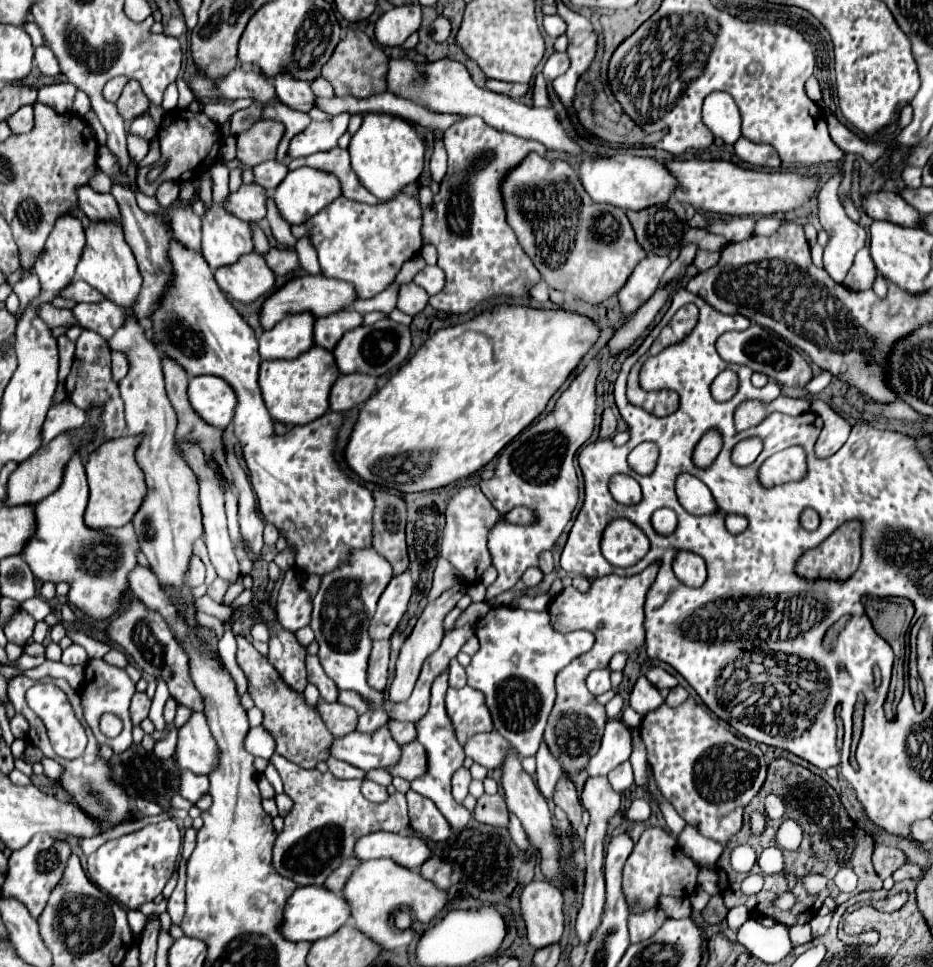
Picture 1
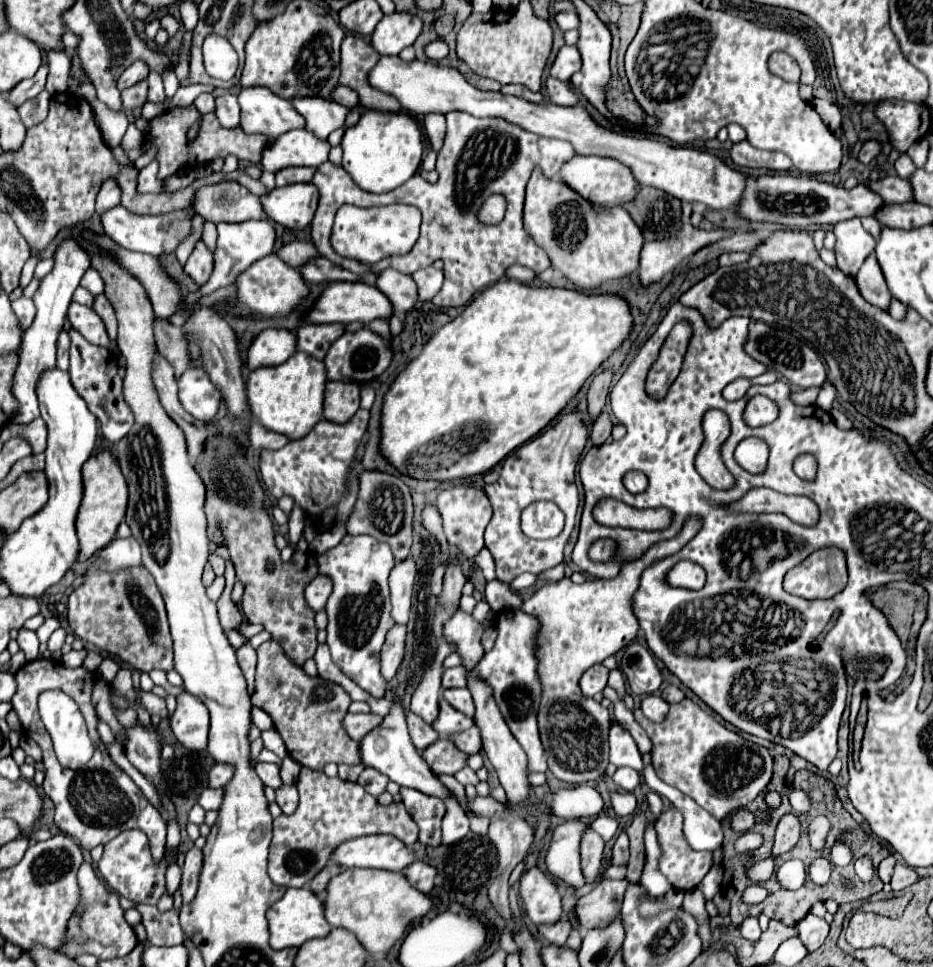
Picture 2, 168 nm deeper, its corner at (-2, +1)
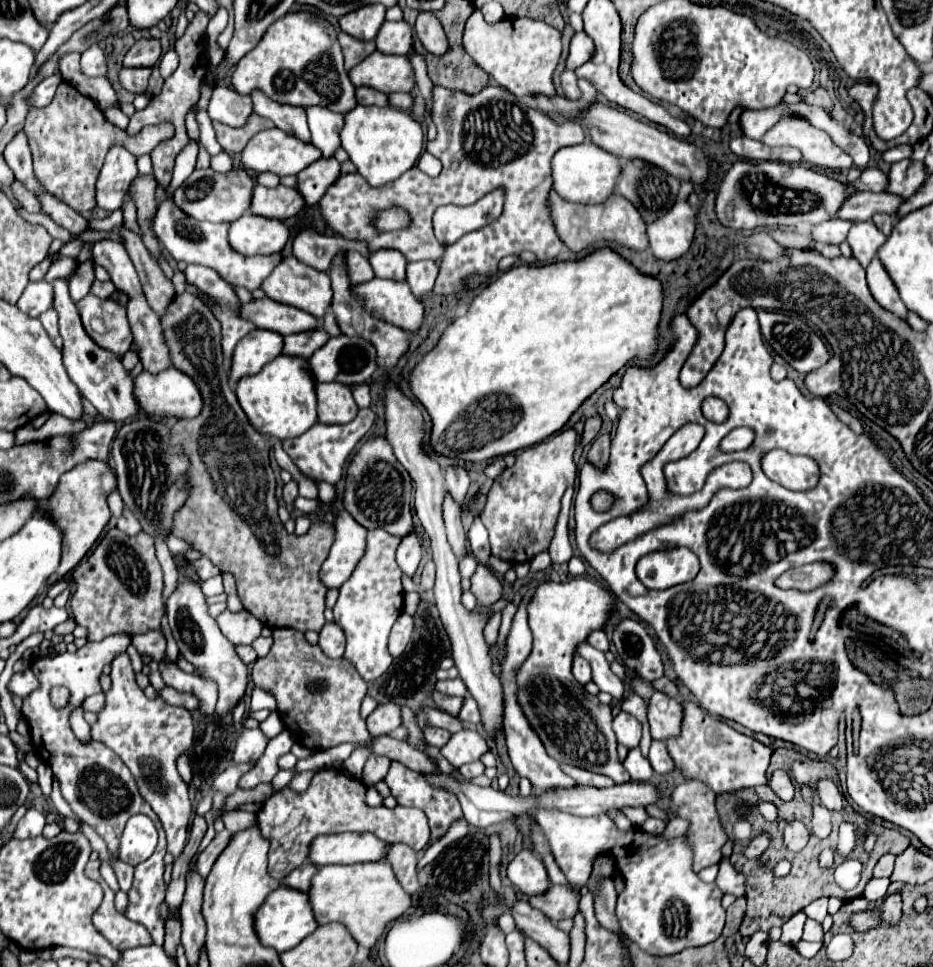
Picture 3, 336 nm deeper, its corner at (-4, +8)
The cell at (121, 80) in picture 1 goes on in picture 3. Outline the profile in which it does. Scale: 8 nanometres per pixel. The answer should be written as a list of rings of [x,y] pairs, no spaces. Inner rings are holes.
[[[141,38],[137,40],[129,52],[125,54],[125,60],[123,60],[123,66],[129,66],[129,68],[141,68],[141,66],[155,66],[161,58],[161,42],[155,40],[155,38]]]

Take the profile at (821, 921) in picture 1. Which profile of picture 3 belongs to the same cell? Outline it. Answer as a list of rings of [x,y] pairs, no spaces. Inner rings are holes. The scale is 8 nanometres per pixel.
[[[807,918],[805,922],[805,930],[803,930],[803,940],[807,942],[821,942],[823,940],[823,928],[819,922]]]

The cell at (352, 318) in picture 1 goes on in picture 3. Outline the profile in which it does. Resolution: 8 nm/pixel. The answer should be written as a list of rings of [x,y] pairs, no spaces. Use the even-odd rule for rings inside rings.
[[[323,328],[311,330],[311,332],[299,332],[299,334],[293,334],[293,336],[285,336],[285,346],[283,346],[281,354],[297,356],[297,358],[309,358],[327,340],[329,340],[329,334]]]

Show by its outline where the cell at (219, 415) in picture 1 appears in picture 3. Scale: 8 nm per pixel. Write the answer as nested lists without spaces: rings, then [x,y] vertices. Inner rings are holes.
[[[173,366],[167,368],[165,372],[159,372],[159,374],[151,374],[151,372],[141,370],[135,376],[133,384],[135,384],[133,394],[137,396],[139,412],[145,416],[155,416],[155,418],[167,422],[173,418],[177,418],[177,420],[179,418],[193,418],[203,408],[203,400],[201,400],[201,394],[199,394],[199,388],[195,386],[195,382]]]

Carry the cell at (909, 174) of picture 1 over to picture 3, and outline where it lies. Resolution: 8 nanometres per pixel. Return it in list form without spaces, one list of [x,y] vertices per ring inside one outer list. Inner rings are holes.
[[[895,146],[895,148],[891,148],[891,150],[887,150],[887,152],[883,152],[883,160],[887,162],[887,164],[893,164],[893,162],[899,162],[899,160],[905,160],[905,158],[909,158],[911,156],[911,146]]]

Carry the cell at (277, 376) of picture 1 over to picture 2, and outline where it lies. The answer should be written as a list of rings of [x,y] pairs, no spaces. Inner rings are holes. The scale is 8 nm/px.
[[[295,353],[281,365],[275,367],[257,367],[247,375],[247,397],[253,415],[267,427],[277,433],[287,435],[289,439],[301,439],[307,435],[315,423],[323,419],[323,399],[325,399],[327,371],[323,361],[311,359],[311,355]]]

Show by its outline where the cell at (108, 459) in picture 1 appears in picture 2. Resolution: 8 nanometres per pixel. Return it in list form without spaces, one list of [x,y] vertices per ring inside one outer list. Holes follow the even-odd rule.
[[[101,449],[95,455],[87,459],[83,465],[83,503],[77,515],[77,535],[79,535],[79,561],[89,561],[99,549],[103,549],[111,539],[117,535],[117,527],[123,521],[123,515],[127,511],[127,479],[123,479],[123,473],[119,471],[119,459],[115,459],[111,449]]]

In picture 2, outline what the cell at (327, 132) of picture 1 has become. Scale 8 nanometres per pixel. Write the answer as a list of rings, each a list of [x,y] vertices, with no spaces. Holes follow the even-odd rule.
[[[293,129],[263,147],[261,165],[271,173],[285,167],[317,167],[327,161],[329,149],[327,139],[315,139],[307,129]]]

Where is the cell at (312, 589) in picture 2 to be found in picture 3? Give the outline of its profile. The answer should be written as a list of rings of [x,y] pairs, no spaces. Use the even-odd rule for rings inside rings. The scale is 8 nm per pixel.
[[[339,512],[335,518],[335,542],[319,574],[327,588],[339,588],[353,574],[361,554],[365,554],[365,536],[367,530],[349,512]]]

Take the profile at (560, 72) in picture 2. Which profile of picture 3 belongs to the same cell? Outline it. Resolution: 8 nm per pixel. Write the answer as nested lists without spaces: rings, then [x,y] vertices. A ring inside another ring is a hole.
[[[577,32],[571,40],[571,50],[569,50],[569,58],[567,58],[567,68],[575,70],[581,64],[585,64],[587,60],[591,60],[595,52],[595,44],[593,40],[585,34],[585,32]]]

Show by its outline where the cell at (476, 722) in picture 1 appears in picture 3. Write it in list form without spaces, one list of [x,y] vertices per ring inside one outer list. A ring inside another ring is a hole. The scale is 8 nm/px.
[[[459,678],[437,682],[437,684],[435,684],[435,690],[437,690],[437,692],[443,692],[443,694],[447,694],[447,696],[467,696],[467,688],[465,688],[465,684],[463,684]]]

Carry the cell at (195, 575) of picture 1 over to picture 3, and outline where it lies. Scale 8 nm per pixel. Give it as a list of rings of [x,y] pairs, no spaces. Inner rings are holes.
[[[201,556],[199,560],[195,560],[195,562],[193,562],[193,568],[195,568],[195,572],[199,574],[201,580],[209,580],[209,578],[221,574],[219,568],[217,568],[209,558],[205,558],[205,556]]]

